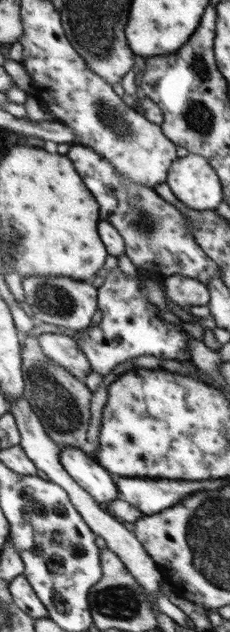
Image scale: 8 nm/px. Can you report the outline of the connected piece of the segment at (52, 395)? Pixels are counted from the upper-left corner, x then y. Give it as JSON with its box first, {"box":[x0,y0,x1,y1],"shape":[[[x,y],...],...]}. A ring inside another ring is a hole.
{"box":[22,336,92,447],"shape":[[[35,336],[25,338],[22,350],[22,367],[24,379],[23,397],[30,403],[31,409],[37,414],[44,425],[46,434],[60,447],[83,447],[87,441],[87,429],[91,421],[92,391],[71,375],[67,369],[55,364],[42,351]]]}

